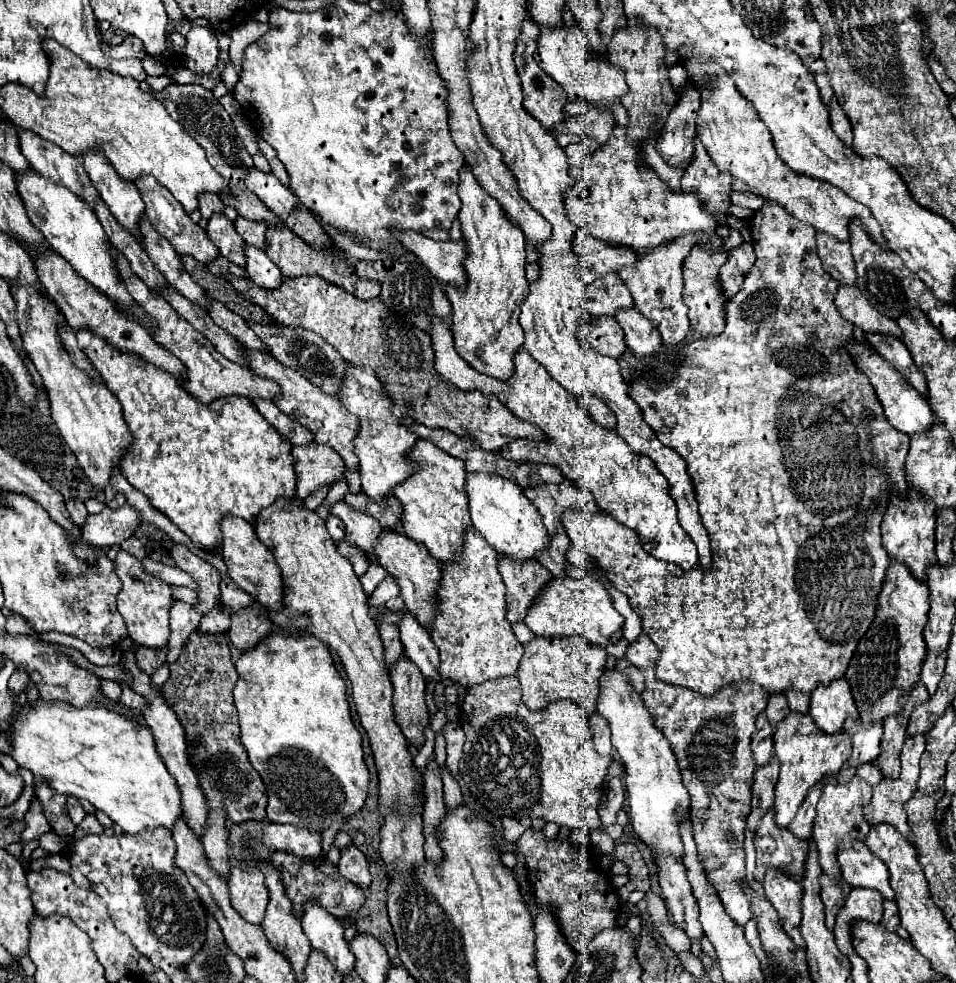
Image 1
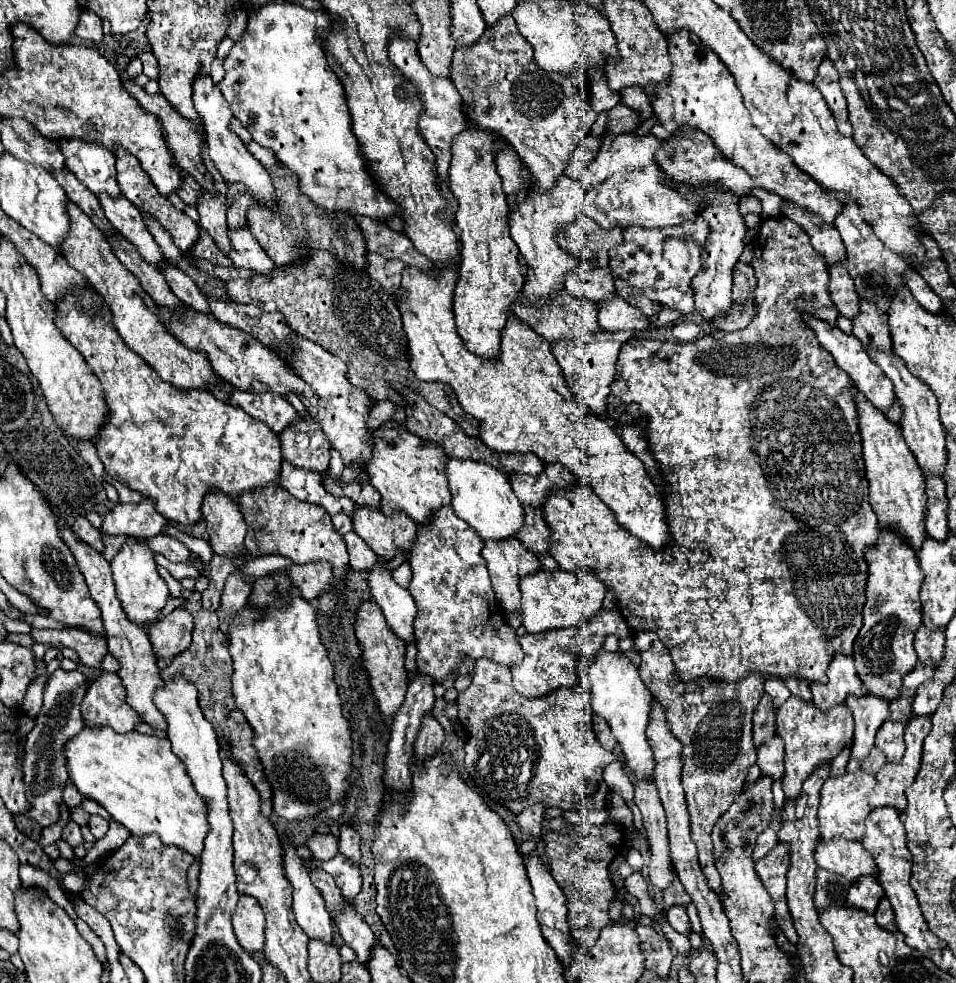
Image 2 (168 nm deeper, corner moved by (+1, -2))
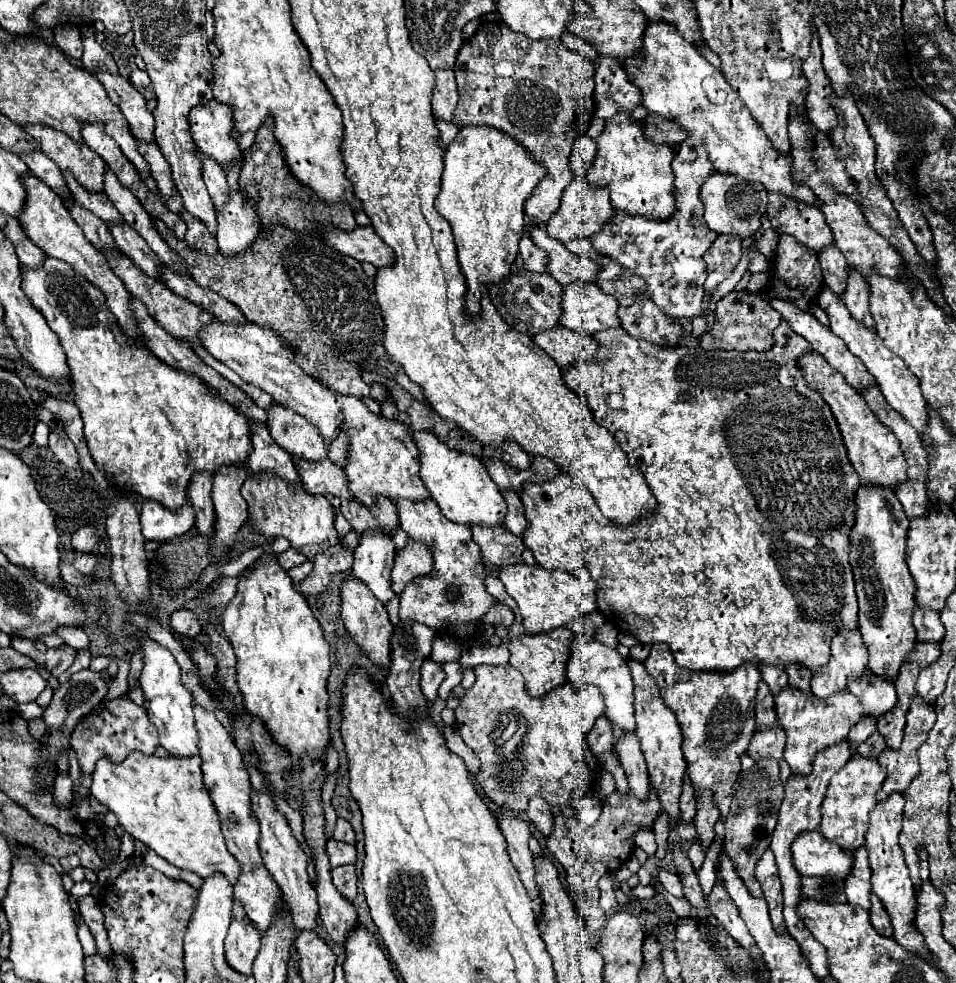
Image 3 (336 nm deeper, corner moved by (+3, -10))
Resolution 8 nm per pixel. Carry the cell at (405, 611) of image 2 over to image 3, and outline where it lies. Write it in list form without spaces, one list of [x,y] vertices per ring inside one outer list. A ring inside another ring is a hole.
[[[362,536],[354,550],[352,574],[386,606],[396,594],[392,592],[390,572],[394,566],[392,536]]]

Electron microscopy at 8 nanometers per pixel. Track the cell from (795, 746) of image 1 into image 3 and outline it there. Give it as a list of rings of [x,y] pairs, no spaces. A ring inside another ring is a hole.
[[[786,686],[776,698],[776,716],[780,726],[786,730],[786,750],[784,760],[790,764],[794,776],[808,776],[812,772],[812,760],[818,752],[838,744],[848,736],[850,728],[862,718],[860,702],[846,690],[828,700],[816,700],[816,696],[804,696],[796,688]]]

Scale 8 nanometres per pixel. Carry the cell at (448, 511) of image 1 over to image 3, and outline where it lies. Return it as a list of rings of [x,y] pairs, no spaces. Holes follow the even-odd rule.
[[[342,396],[342,430],[350,436],[350,454],[344,472],[350,480],[350,492],[368,508],[376,504],[380,496],[396,502],[398,498],[424,502],[430,498],[428,488],[420,478],[420,450],[416,446],[412,430],[396,420],[374,416],[360,398]]]

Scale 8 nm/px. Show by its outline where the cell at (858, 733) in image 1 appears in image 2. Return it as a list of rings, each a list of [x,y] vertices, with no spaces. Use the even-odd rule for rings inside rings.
[[[850,696],[846,698],[846,704],[854,712],[856,732],[854,732],[854,744],[852,744],[852,760],[862,760],[870,754],[874,748],[874,736],[878,728],[884,724],[884,720],[890,716],[888,700],[882,700],[880,696]]]

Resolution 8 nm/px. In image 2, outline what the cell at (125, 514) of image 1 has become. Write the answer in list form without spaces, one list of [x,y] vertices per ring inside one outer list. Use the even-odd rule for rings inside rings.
[[[142,498],[138,504],[118,504],[106,518],[100,528],[102,534],[118,536],[138,536],[138,538],[154,538],[162,534],[162,530],[170,524],[162,514],[156,512],[156,504],[152,498]]]

